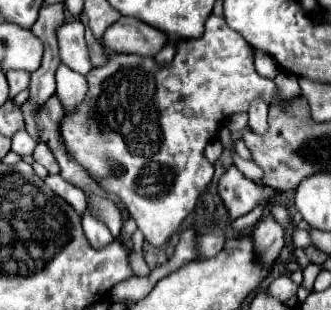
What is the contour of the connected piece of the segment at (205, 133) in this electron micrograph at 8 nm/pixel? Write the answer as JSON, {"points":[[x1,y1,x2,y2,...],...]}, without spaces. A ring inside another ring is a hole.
{"points":[[209,16,207,20,207,26,205,26,205,34,201,38,195,38,195,40,177,40,175,42,175,48,177,48,177,54,173,58,173,62,169,66,161,66,157,64,153,58,145,58,145,56,135,56,135,54,113,54,113,52,105,52,109,62,101,68,93,68,91,74,87,74,87,82,89,82,89,92,85,96,85,102,77,108,75,114,71,116,65,116,61,120,61,138,67,146,67,150,71,152,71,156,89,172,93,174,99,184,117,194,123,204,127,206,129,214,135,218,139,230,143,232,145,240,151,244,151,246,163,246,169,242,169,238,181,228,183,220,195,210,197,206,197,200,199,200,199,194,205,190,205,186,211,182,213,178,213,164,205,158,203,150,207,146,209,140,213,140,217,136,217,130,219,126,227,120,232,114,239,112,239,110,247,110,249,108,249,102,251,98,255,98,255,94,263,94,263,98,267,98,267,102,273,100,275,96,275,84,273,80,267,80,267,78,261,78,255,68,253,68,253,52,249,48,249,44,243,40,241,34,237,34,235,30,231,30,227,26,227,22,223,18,217,18,217,16]]}

